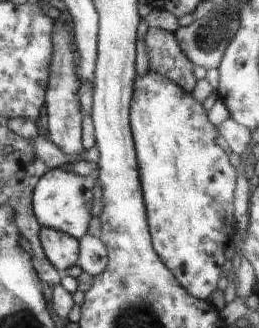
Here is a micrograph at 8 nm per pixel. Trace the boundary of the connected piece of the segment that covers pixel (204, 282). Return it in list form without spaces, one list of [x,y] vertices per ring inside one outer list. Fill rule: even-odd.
[[[148,70],[135,81],[134,103],[131,109],[131,125],[135,125],[135,149],[139,149],[139,169],[143,169],[142,193],[147,193],[146,216],[149,218],[153,249],[163,265],[175,275],[179,285],[187,293],[200,300],[209,300],[216,291],[221,265],[228,265],[225,258],[225,241],[233,234],[231,199],[235,191],[235,171],[215,143],[217,133],[207,119],[205,107],[191,93],[165,75]]]

